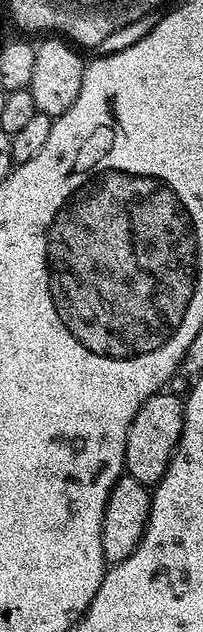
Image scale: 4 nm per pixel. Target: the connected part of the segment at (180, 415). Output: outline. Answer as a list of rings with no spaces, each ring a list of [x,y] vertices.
[[[158,392],[152,394],[135,412],[131,428],[127,432],[125,445],[124,473],[130,478],[139,480],[147,487],[154,487],[157,481],[167,472],[174,448],[179,444],[185,419],[185,403],[173,394]]]

